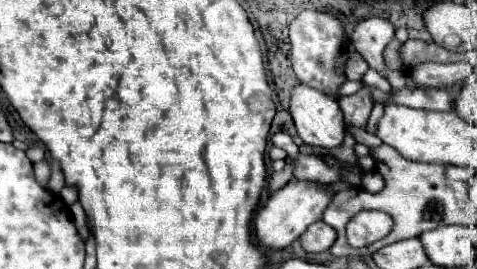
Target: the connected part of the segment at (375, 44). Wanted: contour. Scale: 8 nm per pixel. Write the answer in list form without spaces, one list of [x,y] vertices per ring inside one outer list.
[[[368,18],[362,20],[354,34],[350,36],[356,52],[368,62],[370,68],[380,72],[392,88],[400,90],[406,86],[406,74],[402,70],[392,70],[386,66],[384,48],[394,40],[394,26],[382,18]]]

